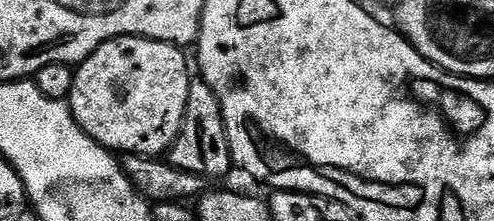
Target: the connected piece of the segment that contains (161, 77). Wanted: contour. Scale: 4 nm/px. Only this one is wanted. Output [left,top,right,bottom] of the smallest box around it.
[69,37,193,157]

